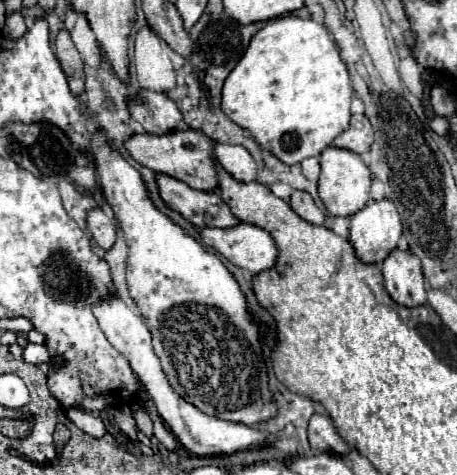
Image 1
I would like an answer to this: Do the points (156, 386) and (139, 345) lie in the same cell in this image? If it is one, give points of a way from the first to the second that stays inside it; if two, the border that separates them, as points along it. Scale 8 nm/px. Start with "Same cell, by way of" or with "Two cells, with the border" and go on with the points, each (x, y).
Same cell, by way of (150, 366)

